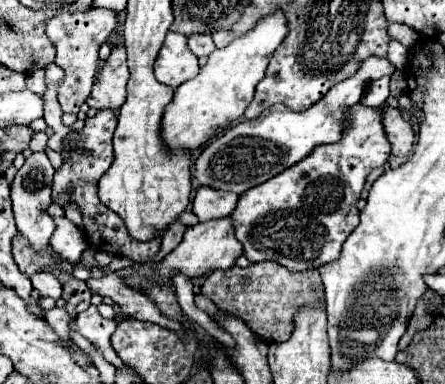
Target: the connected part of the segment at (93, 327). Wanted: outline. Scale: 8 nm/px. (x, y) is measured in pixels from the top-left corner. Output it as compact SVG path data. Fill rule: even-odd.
M90 305L86 311L82 311L76 319L76 327L78 333L84 335L86 339L90 339L92 343L98 345L100 353L104 355L104 359L108 359L114 367L122 367L120 357L114 353L112 345L110 345L110 337L116 329L116 317L112 319L104 319L98 309L94 305Z

